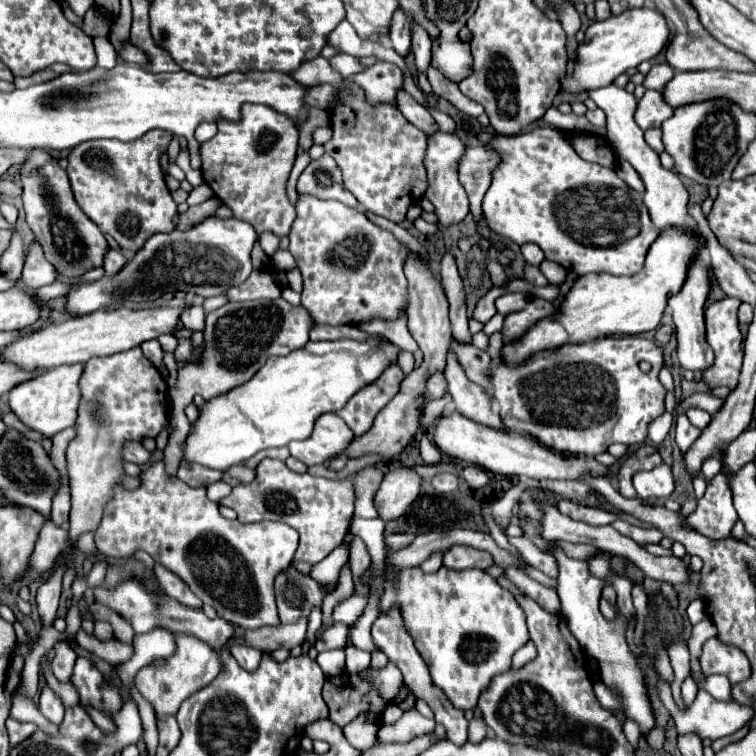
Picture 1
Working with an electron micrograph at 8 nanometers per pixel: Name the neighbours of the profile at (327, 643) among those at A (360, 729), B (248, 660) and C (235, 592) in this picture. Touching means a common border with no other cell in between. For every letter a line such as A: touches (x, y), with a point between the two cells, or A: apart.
A: apart
B: apart
C: apart

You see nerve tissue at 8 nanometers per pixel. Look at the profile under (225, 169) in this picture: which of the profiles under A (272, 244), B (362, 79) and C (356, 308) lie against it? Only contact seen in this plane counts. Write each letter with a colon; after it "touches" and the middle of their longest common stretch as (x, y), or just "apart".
A: touches (270, 231)
B: apart
C: touches (292, 222)

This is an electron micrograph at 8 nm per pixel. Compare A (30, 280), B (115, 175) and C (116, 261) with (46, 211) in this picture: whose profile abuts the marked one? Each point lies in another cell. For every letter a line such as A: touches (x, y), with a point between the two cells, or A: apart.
A: touches (46, 257)
B: touches (80, 207)
C: touches (104, 255)

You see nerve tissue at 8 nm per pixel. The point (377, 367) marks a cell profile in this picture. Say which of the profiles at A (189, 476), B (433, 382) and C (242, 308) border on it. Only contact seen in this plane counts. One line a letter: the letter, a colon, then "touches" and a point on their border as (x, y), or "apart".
A: touches (203, 466)
B: apart
C: touches (258, 370)

